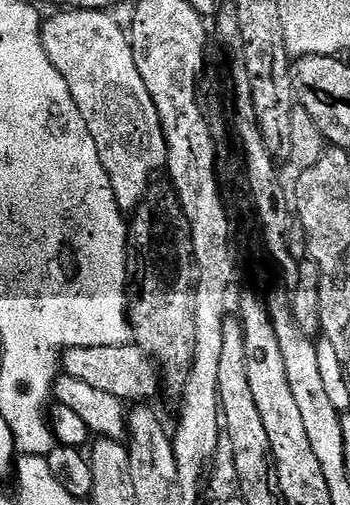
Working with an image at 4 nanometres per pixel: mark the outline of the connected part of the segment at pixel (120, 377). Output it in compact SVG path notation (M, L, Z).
M135 344L124 346L69 346L60 351L59 366L64 374L75 380L83 380L83 384L91 384L91 388L99 388L99 392L107 392L110 396L121 399L126 404L145 404L157 394L159 386L159 367L150 355L141 351Z

